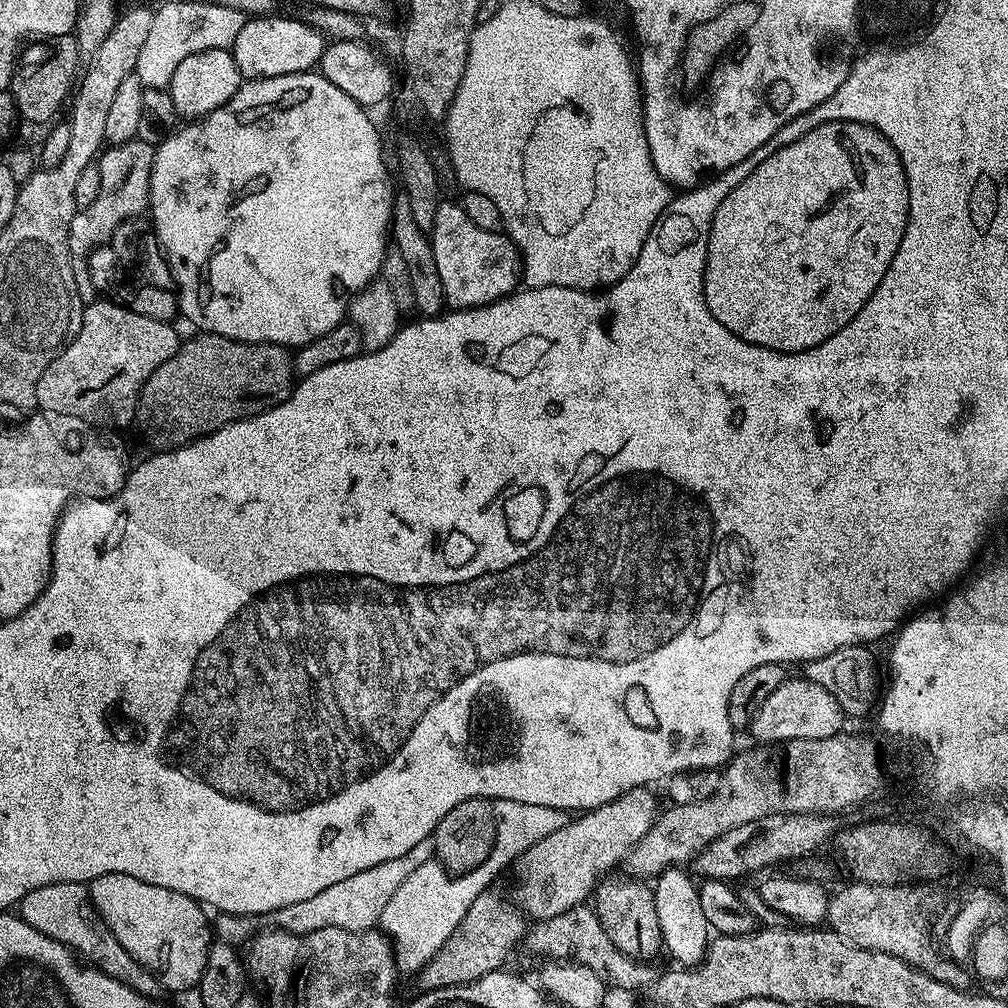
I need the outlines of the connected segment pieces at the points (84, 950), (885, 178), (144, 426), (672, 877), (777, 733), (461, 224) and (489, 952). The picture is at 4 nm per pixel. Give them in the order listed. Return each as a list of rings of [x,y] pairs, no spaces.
[[[58,882],[50,886],[38,886],[38,890],[30,890],[30,894],[20,900],[18,915],[34,926],[34,930],[62,942],[91,967],[110,978],[118,978],[118,982],[130,986],[138,994],[153,998],[165,995],[166,989],[160,985],[158,978],[142,967],[134,954],[130,954],[130,950],[126,950],[126,946],[122,946],[122,942],[118,942],[118,938],[114,938],[112,931],[104,925],[104,920],[92,907],[92,898],[85,885]]]
[[[839,120],[826,122],[810,130],[810,134],[802,134],[798,142],[782,146],[782,150],[770,154],[770,158],[763,160],[754,170],[754,174],[750,174],[746,182],[738,182],[738,186],[734,186],[734,190],[730,190],[726,198],[722,198],[722,206],[714,210],[704,267],[704,297],[710,314],[714,314],[714,318],[718,318],[718,322],[722,322],[722,326],[726,326],[726,330],[730,330],[738,338],[775,352],[805,352],[826,342],[826,338],[830,338],[835,332],[842,330],[842,326],[850,323],[866,306],[870,294],[878,290],[878,282],[882,282],[898,250],[898,242],[902,242],[909,206],[910,198],[904,167],[894,146],[890,146],[890,142],[881,132],[868,124]]]
[[[196,334],[193,340],[185,339],[180,345],[180,349],[176,351],[172,357],[166,362],[162,362],[162,366],[158,366],[158,370],[154,370],[154,374],[150,374],[150,378],[144,384],[144,389],[140,392],[140,398],[136,405],[136,420],[140,428],[144,431],[144,436],[153,444],[153,449],[161,452],[169,452],[171,448],[181,448],[194,440],[200,439],[202,436],[208,436],[211,432],[217,432],[219,428],[225,428],[228,424],[233,424],[235,420],[245,420],[248,416],[257,416],[259,412],[265,412],[268,408],[278,406],[283,402],[294,387],[294,356],[291,351],[283,344],[247,344],[241,340],[231,340],[225,336],[209,336],[207,334]]]
[[[681,867],[667,868],[655,879],[652,886],[661,945],[665,953],[668,952],[681,967],[696,967],[708,951],[712,936],[697,898],[697,883],[694,880],[692,882],[689,877],[691,878],[691,875]]]
[[[785,678],[782,686],[778,686],[778,690],[758,706],[758,714],[754,714],[750,725],[750,733],[757,745],[780,746],[789,740],[817,740],[841,735],[843,728],[840,727],[846,721],[846,713],[838,706],[834,694],[830,694],[830,690],[822,690],[818,682],[799,679]]]
[[[448,198],[441,199],[438,214],[434,214],[430,239],[438,278],[442,278],[444,303],[449,309],[477,308],[517,291],[522,280],[520,249],[503,231],[491,232],[482,230],[482,226],[474,226],[459,203],[451,204]]]
[[[489,890],[474,898],[466,918],[454,930],[447,942],[438,950],[438,954],[422,970],[419,977],[420,988],[449,988],[459,984],[469,984],[491,972],[501,971],[508,960],[508,955],[521,943],[530,924],[523,912],[497,890]]]

